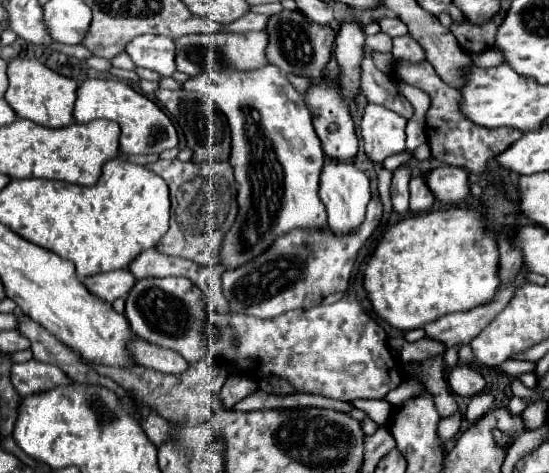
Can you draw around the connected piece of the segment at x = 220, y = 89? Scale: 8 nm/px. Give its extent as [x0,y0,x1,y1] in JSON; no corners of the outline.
[183,63,325,269]

